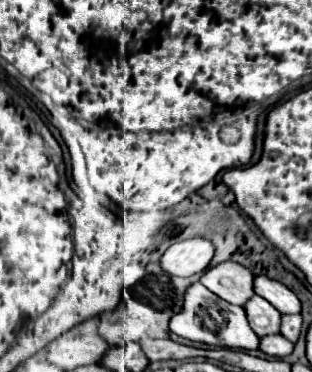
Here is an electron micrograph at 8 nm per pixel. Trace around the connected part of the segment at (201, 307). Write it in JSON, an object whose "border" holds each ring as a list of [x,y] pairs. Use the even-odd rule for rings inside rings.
{"border":[[[194,282],[186,290],[182,310],[170,318],[170,330],[174,334],[186,338],[186,340],[202,342],[202,344],[208,344],[208,346],[242,348],[242,350],[256,350],[258,348],[258,336],[248,326],[248,320],[244,316],[244,308],[234,306],[230,302],[222,302],[222,298],[212,294],[200,282]]]}

